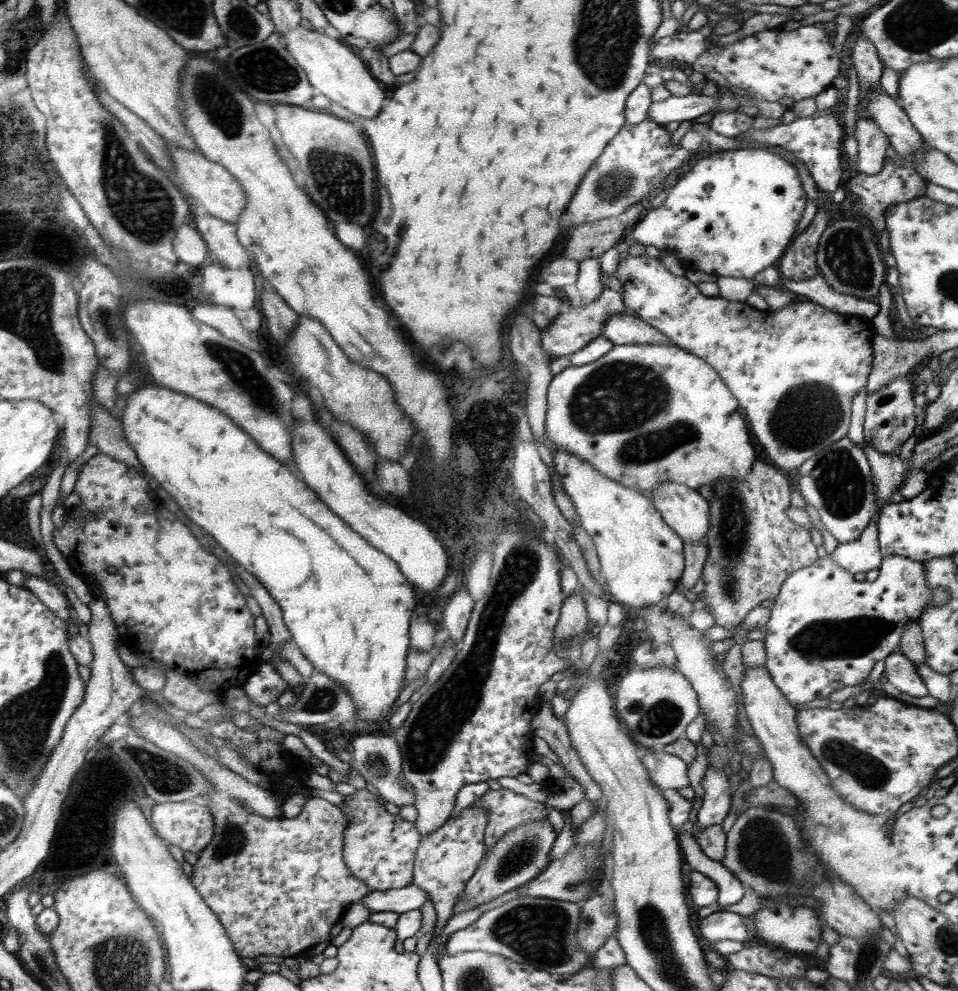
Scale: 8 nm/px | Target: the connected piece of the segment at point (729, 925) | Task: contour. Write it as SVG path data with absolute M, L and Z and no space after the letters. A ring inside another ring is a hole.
M715 911L700 919L702 936L714 946L722 940L731 940L743 944L752 942L752 937L746 929L744 917L740 913Z

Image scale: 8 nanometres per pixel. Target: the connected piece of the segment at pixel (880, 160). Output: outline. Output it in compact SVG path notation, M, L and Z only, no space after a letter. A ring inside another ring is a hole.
M870 118L857 120L854 137L857 140L859 154L856 172L866 174L880 172L887 158L886 150L891 146L888 137Z

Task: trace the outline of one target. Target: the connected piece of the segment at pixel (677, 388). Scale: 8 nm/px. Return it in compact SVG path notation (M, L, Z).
M618 344L614 345L602 358L591 364L584 364L580 367L570 366L553 375L547 391L546 438L555 446L561 446L578 459L590 463L596 471L601 472L614 482L619 482L626 488L632 488L639 492L642 492L642 490L652 491L659 482L669 480L670 482L685 484L698 491L701 486L715 486L715 482L721 480L721 478L744 480L749 475L754 461L756 461L756 448L754 448L754 444L750 439L750 426L747 424L746 419L738 413L738 408L739 402L734 399L718 373L698 356L688 353L674 344L670 346Z

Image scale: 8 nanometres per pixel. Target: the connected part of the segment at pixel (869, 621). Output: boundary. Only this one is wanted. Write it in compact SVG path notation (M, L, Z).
M830 556L819 558L810 566L799 568L797 571L791 572L790 576L782 583L777 599L773 600L771 607L771 615L766 626L768 634L763 638L767 648L767 659L765 667L770 673L774 684L779 687L780 692L788 699L792 706L798 704L806 704L816 698L827 698L827 696L835 690L841 689L844 686L856 686L867 680L872 667L878 660L884 660L892 651L897 649L900 642L900 637L905 631L909 620L919 620L919 616L923 613L926 605L932 605L930 597L933 595L933 590L929 587L926 580L926 569L922 563L915 560L910 560L904 556L887 556L881 560L879 568L880 574L873 582L856 581L854 575L838 566Z

